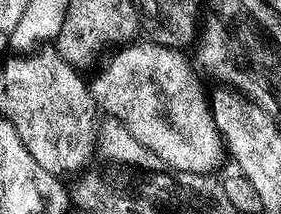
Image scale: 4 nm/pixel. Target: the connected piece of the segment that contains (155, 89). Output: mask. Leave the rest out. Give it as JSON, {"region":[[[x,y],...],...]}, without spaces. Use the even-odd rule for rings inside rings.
{"region":[[[145,40],[139,46],[126,44],[118,50],[102,66],[102,71],[88,85],[94,103],[107,119],[124,124],[148,152],[156,152],[164,164],[168,164],[178,172],[193,174],[214,174],[217,166],[224,158],[224,139],[214,122],[211,103],[202,95],[202,88],[190,75],[190,62],[181,50],[170,46],[162,46],[153,40]]]}

